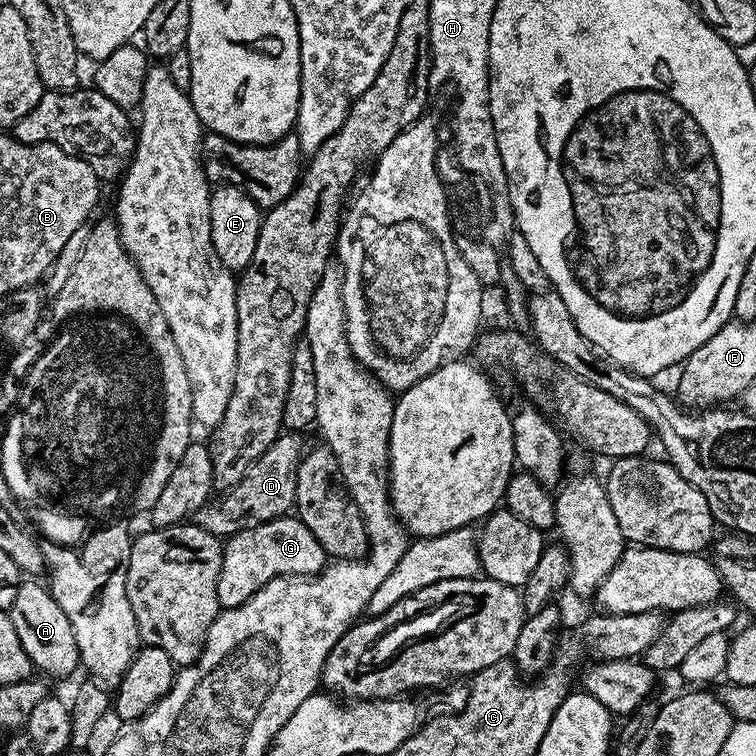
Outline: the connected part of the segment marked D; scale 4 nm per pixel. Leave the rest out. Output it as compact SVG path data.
M300 434L277 436L276 441L249 466L243 478L221 495L224 497L220 501L209 502L196 511L194 523L210 534L227 538L242 528L252 528L255 524L289 515L296 503L296 471L306 451L304 439Z

